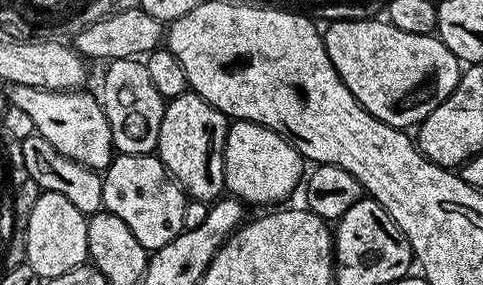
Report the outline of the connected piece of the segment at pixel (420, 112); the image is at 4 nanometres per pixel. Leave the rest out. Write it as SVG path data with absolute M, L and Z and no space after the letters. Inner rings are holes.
M338 20L322 37L335 71L364 110L396 129L420 125L457 88L462 64L434 34L405 32L387 20Z

